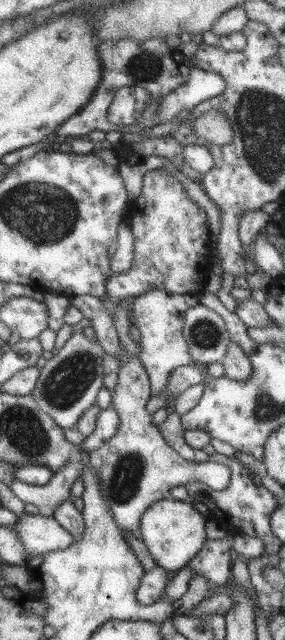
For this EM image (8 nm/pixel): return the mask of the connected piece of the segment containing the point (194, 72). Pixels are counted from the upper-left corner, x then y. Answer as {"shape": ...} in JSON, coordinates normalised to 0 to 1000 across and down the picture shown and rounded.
{"shape":[[[677,102],[660,111],[660,127],[568,153],[554,192],[589,192],[646,170],[681,170],[695,161],[765,152],[793,139],[793,125],[758,113],[716,111]]]}

